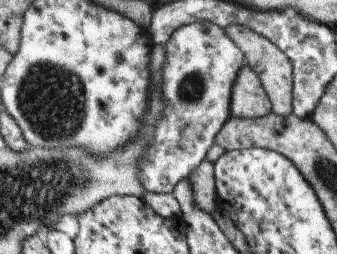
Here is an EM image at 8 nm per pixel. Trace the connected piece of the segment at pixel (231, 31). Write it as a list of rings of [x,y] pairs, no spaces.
[[[228,25],[222,29],[224,34],[240,49],[245,64],[258,77],[261,87],[271,104],[271,112],[285,117],[291,113],[292,67],[288,57],[276,48],[272,41],[266,40],[261,34],[240,25]]]

